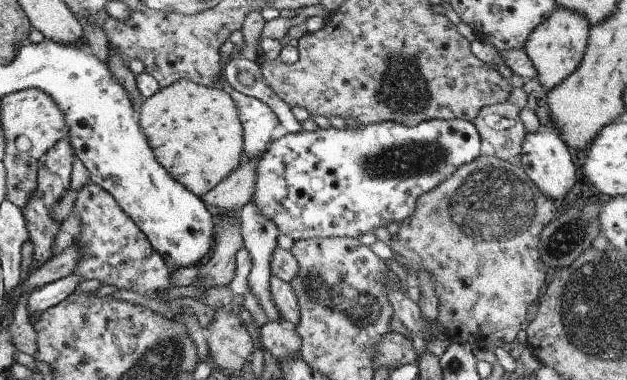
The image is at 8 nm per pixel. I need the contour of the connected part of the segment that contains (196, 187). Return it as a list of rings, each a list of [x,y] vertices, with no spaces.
[[[182,79],[145,99],[138,111],[158,164],[192,194],[202,196],[212,190],[241,163],[242,123],[234,100],[221,86],[200,86]]]

